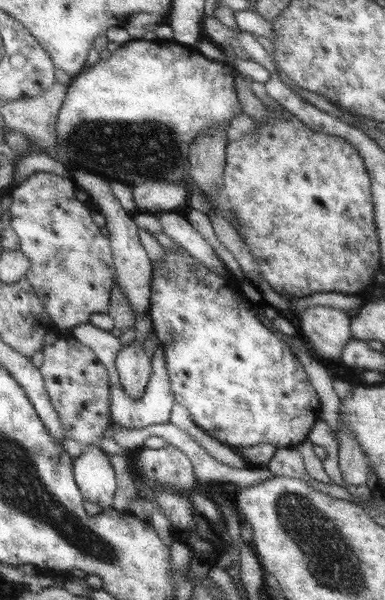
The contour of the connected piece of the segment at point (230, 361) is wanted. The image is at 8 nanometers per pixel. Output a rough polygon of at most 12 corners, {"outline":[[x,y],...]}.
{"outline":[[165,249],[148,314],[176,403],[296,447],[320,395],[232,276]]}

